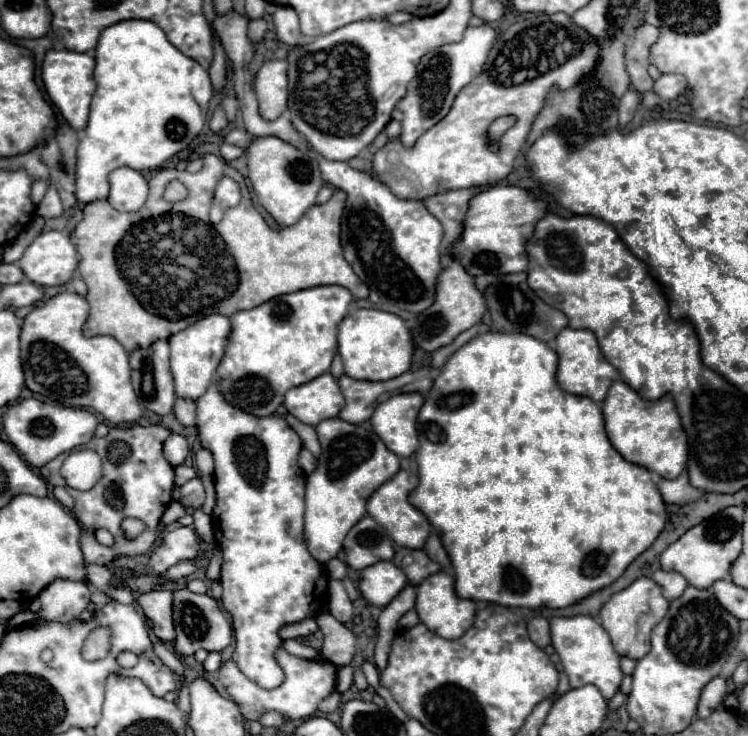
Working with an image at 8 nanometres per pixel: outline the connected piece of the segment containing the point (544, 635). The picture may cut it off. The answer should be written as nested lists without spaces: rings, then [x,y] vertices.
[[[533,617],[529,623],[527,623],[527,631],[529,631],[529,637],[535,645],[549,645],[549,621],[543,619],[543,617]]]

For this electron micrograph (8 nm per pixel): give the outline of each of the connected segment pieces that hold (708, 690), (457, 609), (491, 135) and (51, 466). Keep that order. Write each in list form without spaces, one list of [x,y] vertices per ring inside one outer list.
[[[715,677],[713,681],[709,681],[709,685],[705,685],[705,689],[701,691],[697,719],[707,719],[723,703],[725,695],[727,695],[727,683],[723,677]]]
[[[439,571],[433,577],[427,577],[421,585],[417,585],[415,611],[421,619],[421,623],[425,623],[429,629],[433,629],[433,633],[437,633],[445,639],[461,637],[461,633],[465,633],[465,629],[469,629],[469,625],[473,625],[473,619],[475,619],[475,603],[471,599],[457,597],[455,579],[453,579],[453,575],[449,575],[445,571]]]
[[[503,115],[503,117],[497,117],[491,125],[489,125],[489,131],[487,131],[487,145],[491,151],[497,151],[499,149],[499,139],[501,135],[505,135],[507,129],[511,129],[515,125],[515,117],[513,115]]]
[[[61,453],[61,455],[55,457],[53,461],[49,461],[45,467],[41,467],[41,475],[43,475],[51,485],[63,485],[63,487],[65,487],[63,479],[61,479],[61,475],[59,475],[59,469],[61,469],[61,463],[65,461],[65,457],[67,457],[67,453]]]

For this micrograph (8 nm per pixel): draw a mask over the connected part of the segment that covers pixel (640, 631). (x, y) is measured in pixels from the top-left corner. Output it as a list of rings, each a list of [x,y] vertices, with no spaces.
[[[639,577],[623,591],[613,593],[611,599],[603,605],[599,617],[601,617],[603,629],[611,637],[617,653],[631,657],[631,659],[641,659],[641,657],[645,657],[645,653],[649,653],[651,629],[661,621],[661,617],[665,617],[667,609],[669,609],[669,601],[665,597],[661,597],[659,585],[649,577]]]

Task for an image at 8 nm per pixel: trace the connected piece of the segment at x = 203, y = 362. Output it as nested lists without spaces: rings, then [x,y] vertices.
[[[209,315],[197,323],[193,323],[191,327],[175,333],[173,337],[169,337],[171,373],[173,373],[177,397],[197,401],[207,391],[207,387],[211,385],[211,381],[215,377],[215,369],[225,353],[229,329],[231,329],[231,321],[225,315]]]

